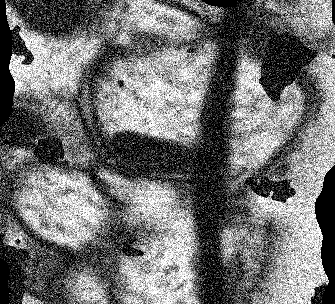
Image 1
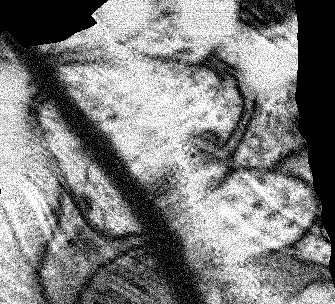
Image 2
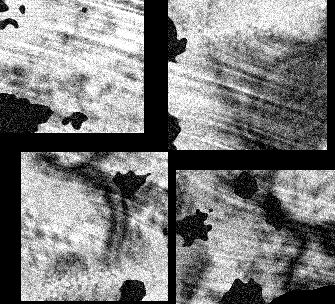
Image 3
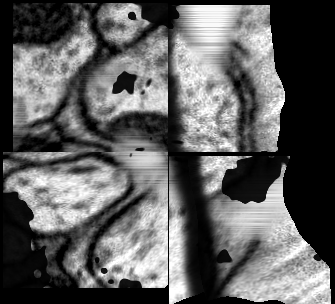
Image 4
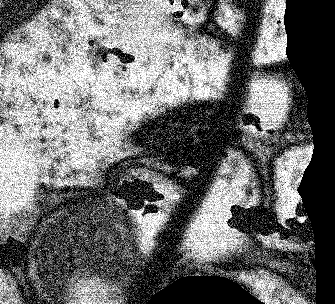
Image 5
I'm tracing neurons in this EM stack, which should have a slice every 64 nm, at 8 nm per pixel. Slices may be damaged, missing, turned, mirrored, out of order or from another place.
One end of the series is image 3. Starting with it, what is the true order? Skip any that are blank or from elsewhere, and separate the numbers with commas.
3, 2, 1, 5, 4

